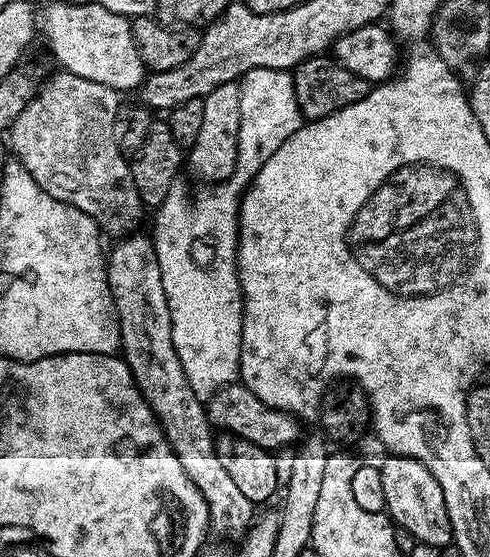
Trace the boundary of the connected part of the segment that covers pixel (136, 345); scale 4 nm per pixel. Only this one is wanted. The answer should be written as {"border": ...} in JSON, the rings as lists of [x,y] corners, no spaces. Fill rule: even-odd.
{"border":[[[134,232],[122,237],[113,246],[113,251],[108,251],[105,276],[109,280],[109,296],[111,305],[117,316],[117,326],[121,329],[120,353],[129,366],[131,376],[135,384],[141,390],[141,395],[147,400],[151,412],[157,418],[161,430],[165,433],[165,439],[175,452],[179,464],[183,464],[183,472],[191,476],[191,484],[199,488],[203,500],[209,509],[209,530],[217,533],[221,540],[234,538],[240,540],[244,537],[246,530],[255,519],[255,503],[247,500],[243,492],[231,481],[231,475],[223,469],[217,455],[217,444],[215,441],[214,427],[209,424],[207,406],[202,399],[198,398],[196,392],[191,388],[187,376],[183,372],[183,364],[173,347],[173,321],[167,304],[167,296],[163,292],[163,272],[159,268],[157,253],[153,247],[152,237]]]}

